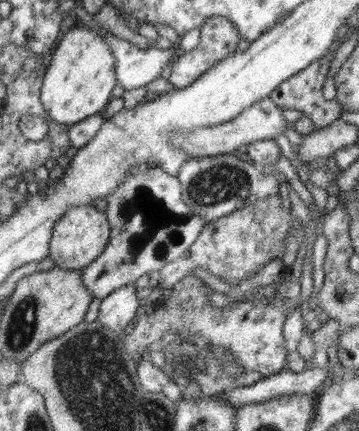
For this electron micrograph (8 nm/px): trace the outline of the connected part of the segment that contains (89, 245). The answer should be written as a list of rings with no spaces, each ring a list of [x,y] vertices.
[[[95,205],[71,206],[54,225],[49,257],[57,267],[80,271],[102,254],[108,240],[110,225],[104,212]]]

